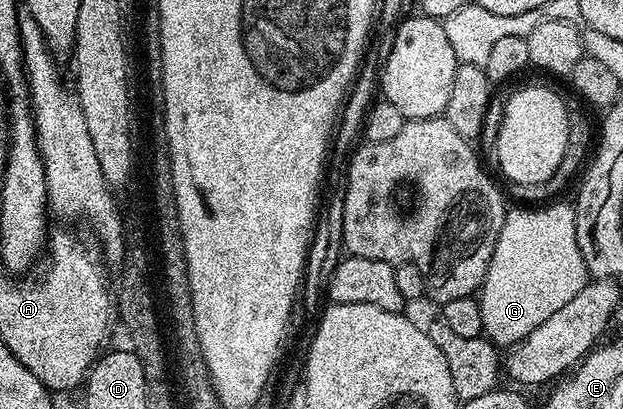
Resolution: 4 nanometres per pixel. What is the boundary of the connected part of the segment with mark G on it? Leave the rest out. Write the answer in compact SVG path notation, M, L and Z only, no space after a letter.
M553 203L538 205L533 209L526 205L515 206L518 207L515 211L514 208L507 210L506 220L502 222L486 280L480 288L484 335L499 348L509 349L520 343L534 329L544 325L544 321L548 321L548 317L552 317L556 309L568 305L568 301L572 301L572 297L576 297L576 293L580 293L580 289L588 282L586 262L580 253L576 237L575 208L571 204L569 207L566 203Z

